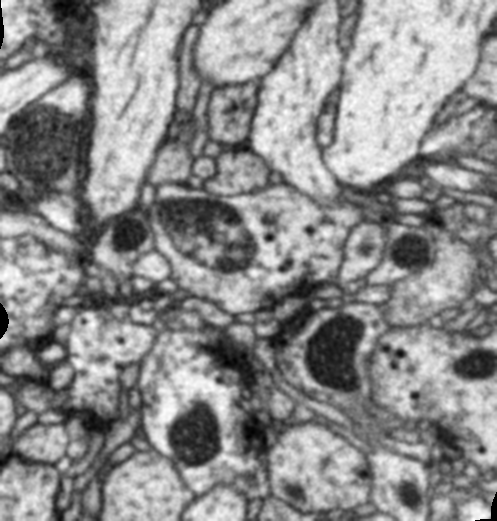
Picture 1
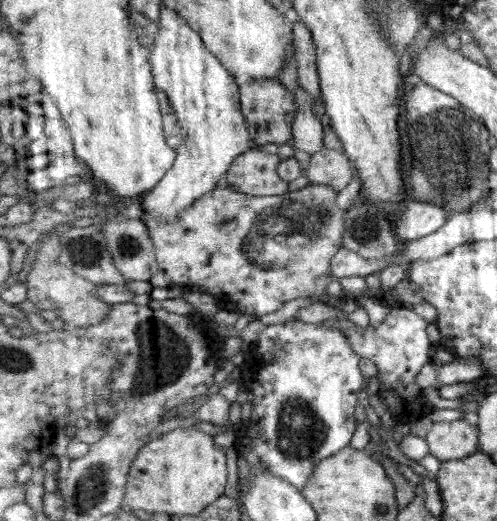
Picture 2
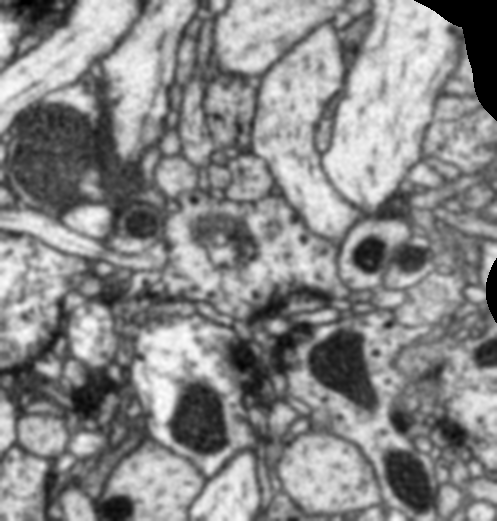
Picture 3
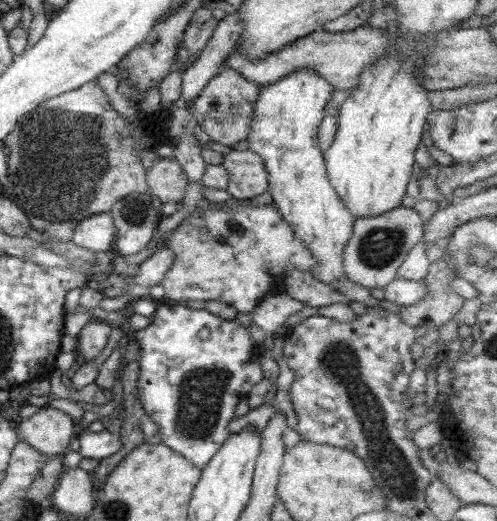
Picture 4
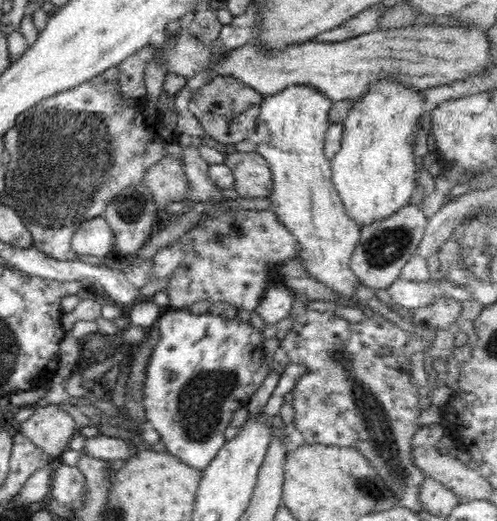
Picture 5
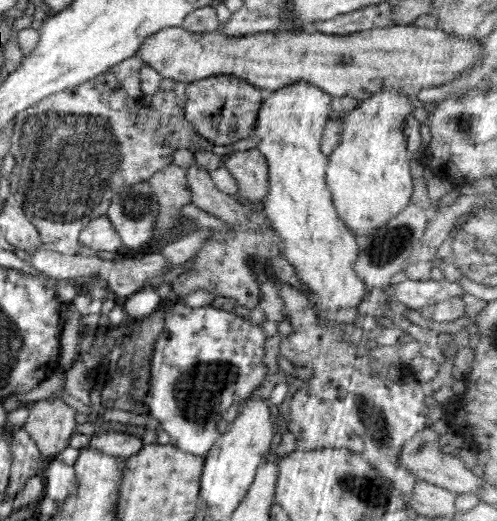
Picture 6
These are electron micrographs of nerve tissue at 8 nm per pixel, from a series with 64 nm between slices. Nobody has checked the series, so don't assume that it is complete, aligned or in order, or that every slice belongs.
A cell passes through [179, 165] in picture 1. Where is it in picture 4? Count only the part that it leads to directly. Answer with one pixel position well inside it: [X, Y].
[166, 182]

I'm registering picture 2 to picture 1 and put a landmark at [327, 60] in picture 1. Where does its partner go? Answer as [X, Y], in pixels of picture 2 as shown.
[169, 60]

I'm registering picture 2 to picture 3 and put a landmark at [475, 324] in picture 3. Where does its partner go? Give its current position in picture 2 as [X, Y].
[21, 325]

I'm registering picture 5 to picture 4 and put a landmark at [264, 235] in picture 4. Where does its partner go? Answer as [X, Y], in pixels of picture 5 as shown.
[267, 234]

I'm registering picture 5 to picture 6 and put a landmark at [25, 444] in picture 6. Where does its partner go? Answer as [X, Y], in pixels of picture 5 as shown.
[25, 443]

